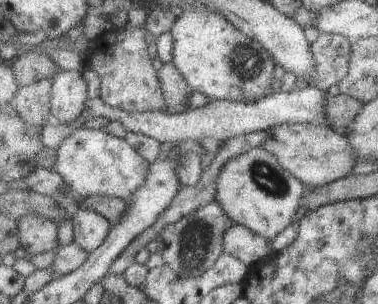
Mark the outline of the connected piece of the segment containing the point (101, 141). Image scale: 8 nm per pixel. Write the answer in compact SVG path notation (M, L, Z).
M79 128L65 139L57 149L57 161L53 169L58 171L70 186L70 192L55 194L56 201L68 217L74 217L83 209L79 198L89 196L113 196L133 202L135 192L147 182L152 163L127 143L125 138L117 137L105 130Z

